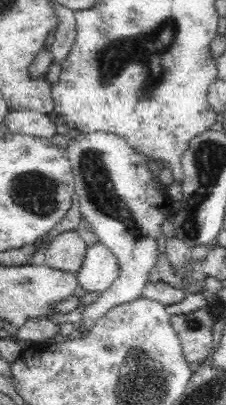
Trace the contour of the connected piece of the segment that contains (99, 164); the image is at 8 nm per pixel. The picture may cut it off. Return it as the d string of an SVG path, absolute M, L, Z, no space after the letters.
M102 131L90 134L73 133L71 142L66 149L73 173L74 199L79 206L80 216L96 235L97 242L108 247L110 253L116 257L119 270L118 278L112 283L112 286L103 295L98 295L82 312L82 317L75 326L73 336L80 338L85 337L97 320L112 307L118 306L120 303L132 302L132 300L141 297L143 288L149 281L150 273L157 265L157 258L160 254L158 239L164 234L162 225L168 217L172 216L174 208L172 206L173 200L168 193L157 188L156 181L154 181L144 157L118 135Z

